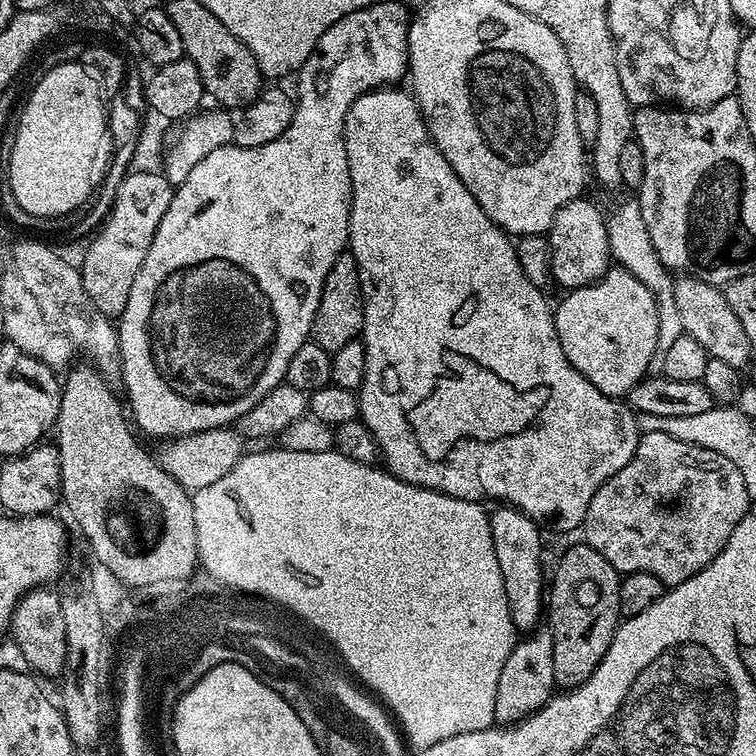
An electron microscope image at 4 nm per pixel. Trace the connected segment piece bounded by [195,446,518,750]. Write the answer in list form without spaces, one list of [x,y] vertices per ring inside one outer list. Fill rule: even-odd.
[[[277,446],[269,452],[251,452],[241,456],[230,474],[222,474],[218,482],[210,482],[210,486],[195,489],[196,522],[198,534],[202,538],[204,565],[212,568],[215,575],[229,578],[230,582],[263,588],[269,594],[276,594],[277,600],[284,599],[291,602],[293,607],[306,610],[306,614],[316,619],[316,624],[321,624],[324,632],[332,636],[332,640],[338,641],[340,648],[346,649],[344,657],[353,659],[351,673],[360,674],[367,686],[388,703],[387,711],[397,721],[400,719],[404,723],[403,735],[407,743],[412,743],[417,750],[429,748],[458,734],[493,727],[498,678],[502,674],[502,666],[506,666],[506,658],[510,658],[518,633],[512,625],[510,606],[506,606],[506,586],[502,582],[502,570],[498,570],[498,554],[494,554],[489,513],[483,512],[475,500],[459,500],[447,496],[445,492],[435,492],[411,484],[391,476],[383,467],[346,458],[335,450],[307,452]]]

